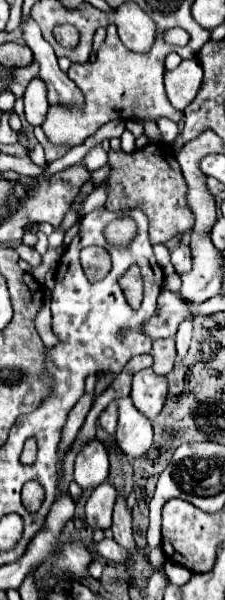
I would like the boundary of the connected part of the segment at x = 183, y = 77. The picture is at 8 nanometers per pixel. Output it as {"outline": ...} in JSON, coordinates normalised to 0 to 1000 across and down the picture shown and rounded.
{"outline":[[[871,97],[809,100],[809,107],[782,117],[738,120],[729,127],[738,157],[782,183],[818,183],[871,163],[898,143],[898,130],[907,117]]]}

